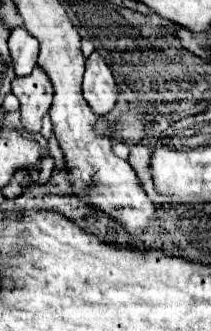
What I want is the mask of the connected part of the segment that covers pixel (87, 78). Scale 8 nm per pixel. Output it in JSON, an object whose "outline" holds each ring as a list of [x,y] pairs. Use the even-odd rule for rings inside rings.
{"outline":[[[92,52],[86,60],[86,72],[82,82],[82,94],[86,104],[96,116],[106,116],[118,102],[118,86],[106,62],[98,52]]]}

